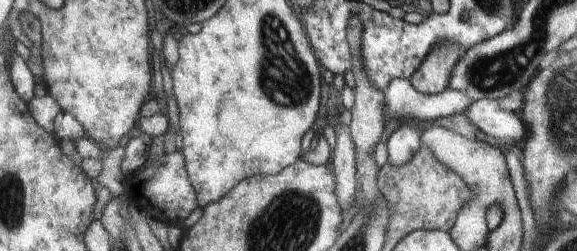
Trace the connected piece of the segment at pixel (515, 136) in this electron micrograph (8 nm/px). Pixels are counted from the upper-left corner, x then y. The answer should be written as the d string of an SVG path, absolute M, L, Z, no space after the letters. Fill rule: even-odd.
M492 99L472 101L463 114L478 130L496 139L498 143L514 144L519 147L524 140L525 124L518 112L500 109L497 101Z

